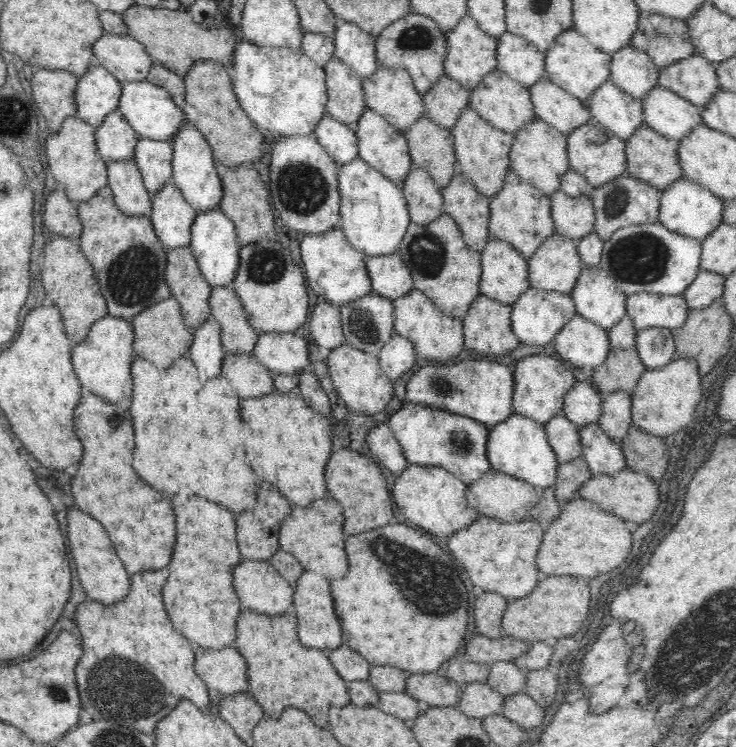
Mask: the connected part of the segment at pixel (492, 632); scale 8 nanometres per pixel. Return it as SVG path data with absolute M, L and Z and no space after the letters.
M484 591L474 600L474 624L478 633L492 639L506 632L502 628L502 616L506 612L507 599L497 592Z

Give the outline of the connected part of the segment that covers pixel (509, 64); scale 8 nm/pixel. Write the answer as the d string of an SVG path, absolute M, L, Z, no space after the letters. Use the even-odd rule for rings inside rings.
M504 32L496 41L495 58L498 69L527 88L545 77L544 53L510 32Z

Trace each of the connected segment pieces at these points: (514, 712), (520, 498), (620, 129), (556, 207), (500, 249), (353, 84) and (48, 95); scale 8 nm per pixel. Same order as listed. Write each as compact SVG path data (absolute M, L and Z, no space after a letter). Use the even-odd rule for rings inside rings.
M526 692L504 695L503 716L518 724L522 729L533 729L544 720L544 708Z
M491 470L467 485L466 498L469 505L476 509L478 506L494 506L494 500L498 500L498 518L516 522L530 518L529 509L542 498L542 490L513 476ZM486 496L488 504L482 504L480 500Z
M610 80L594 89L585 102L590 118L626 141L644 123L642 103Z
M558 191L549 196L555 233L575 242L594 233L594 210L587 193L570 197Z
M496 239L488 241L480 254L482 275L479 277L478 288L481 295L494 301L510 305L516 298L522 296L522 292L530 288L530 279L527 278L526 258L518 253L510 244Z
M338 58L322 65L326 75L326 114L355 127L362 112L368 109L362 92L362 77Z
M34 69L30 84L34 102L40 108L51 133L55 133L68 116L77 116L74 92L78 76L57 69Z

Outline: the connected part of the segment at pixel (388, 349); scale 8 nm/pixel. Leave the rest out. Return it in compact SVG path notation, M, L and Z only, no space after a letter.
M397 333L392 334L390 340L379 349L377 356L382 371L393 382L406 372L410 372L416 362L414 343L409 338Z

